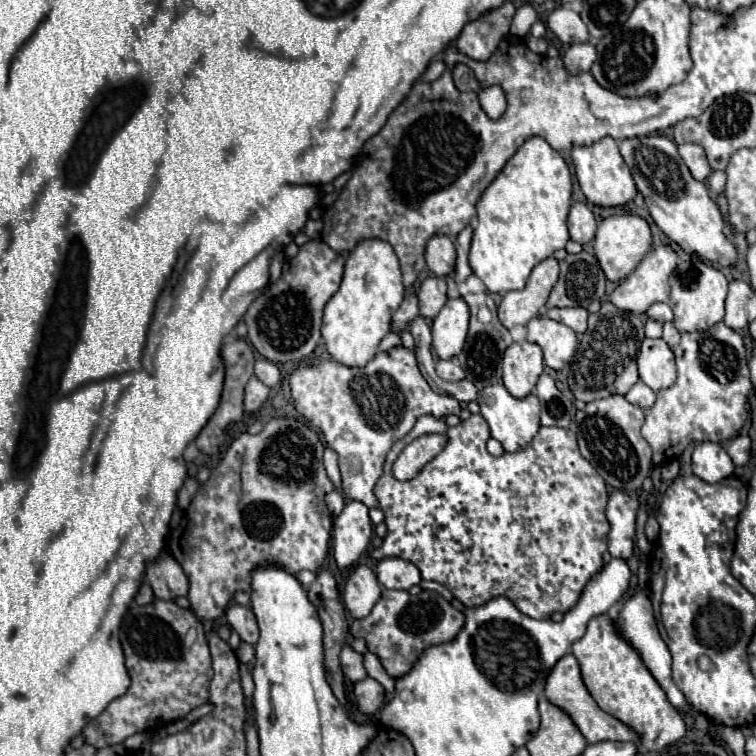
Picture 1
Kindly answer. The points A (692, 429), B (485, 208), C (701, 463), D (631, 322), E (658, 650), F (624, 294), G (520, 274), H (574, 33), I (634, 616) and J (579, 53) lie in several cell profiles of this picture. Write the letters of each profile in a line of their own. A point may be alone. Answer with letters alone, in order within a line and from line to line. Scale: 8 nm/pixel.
A
B G
C
D
E I
F
H
J

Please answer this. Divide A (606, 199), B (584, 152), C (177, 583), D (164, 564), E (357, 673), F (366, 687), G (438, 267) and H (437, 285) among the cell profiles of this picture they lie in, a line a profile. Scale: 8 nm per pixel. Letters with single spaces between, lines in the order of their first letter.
A B
C D
E
F
G
H

